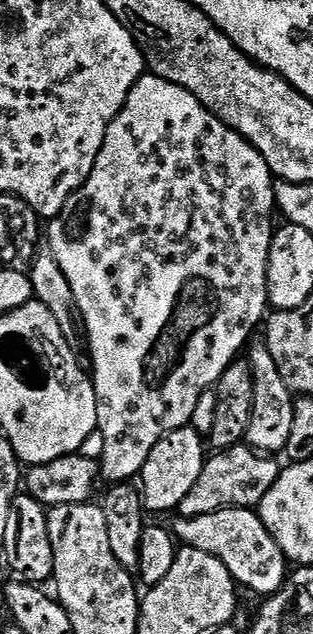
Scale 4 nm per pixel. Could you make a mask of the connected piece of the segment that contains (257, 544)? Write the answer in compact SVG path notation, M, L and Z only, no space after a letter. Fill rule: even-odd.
M224 508L211 514L181 518L178 521L177 528L175 527L176 539L184 547L203 550L207 554L211 554L219 562L223 562L223 566L242 589L244 589L243 587L250 588L255 595L261 596L260 598L268 598L274 596L285 585L287 561L283 550L275 542L275 538L267 530L267 526L263 526L260 515L254 509Z

